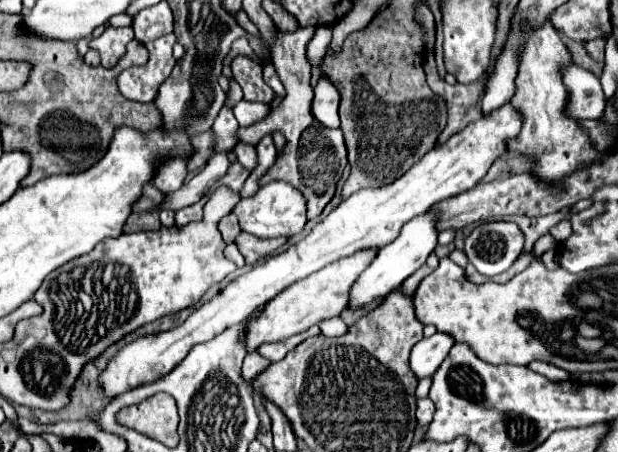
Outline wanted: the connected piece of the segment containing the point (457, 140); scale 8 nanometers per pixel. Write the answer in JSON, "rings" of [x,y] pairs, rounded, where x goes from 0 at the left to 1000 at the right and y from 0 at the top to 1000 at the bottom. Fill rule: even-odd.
{"rings":[[[820,228],[798,246],[794,254],[778,259],[775,268],[743,290],[723,316],[701,325],[639,405],[613,418],[587,418],[571,427],[565,440],[549,449],[542,467],[519,485],[497,524],[490,524],[477,542],[468,542],[464,555],[435,569],[429,582],[416,582],[406,600],[377,617],[341,666],[322,675],[290,723],[244,741],[228,741],[206,759],[199,772],[193,772],[186,790],[160,825],[160,861],[167,865],[167,874],[173,874],[173,883],[183,883],[206,865],[215,865],[218,856],[244,852],[257,843],[264,830],[277,825],[286,812],[286,803],[299,794],[303,777],[312,763],[345,750],[367,723],[390,715],[416,679],[439,666],[451,644],[464,639],[471,626],[494,617],[497,608],[561,564],[571,564],[574,555],[587,555],[594,546],[620,546],[633,538],[662,485],[688,471],[701,449],[765,418],[785,392],[794,361],[811,338],[817,338],[820,308],[833,303],[840,294],[840,281],[843,259]]]}

